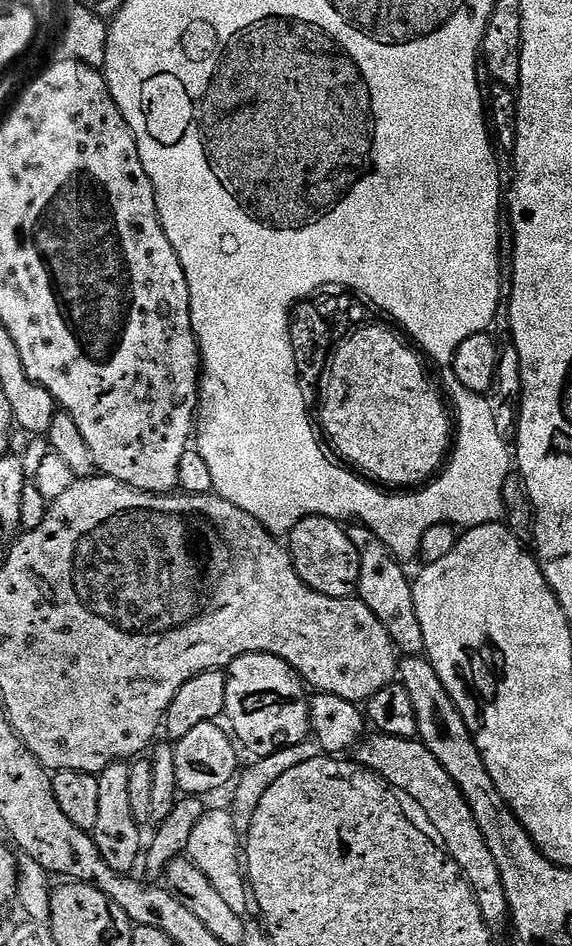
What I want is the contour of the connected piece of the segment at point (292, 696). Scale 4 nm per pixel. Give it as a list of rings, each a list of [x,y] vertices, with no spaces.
[[[247,652],[231,660],[224,677],[223,715],[228,716],[229,725],[227,724],[227,727],[230,729],[235,743],[243,751],[245,748],[250,754],[249,757],[252,758],[269,756],[282,748],[299,745],[300,739],[303,736],[307,737],[310,732],[308,705],[304,692],[306,693],[305,685],[298,679],[291,666],[283,664],[276,656],[261,652]]]

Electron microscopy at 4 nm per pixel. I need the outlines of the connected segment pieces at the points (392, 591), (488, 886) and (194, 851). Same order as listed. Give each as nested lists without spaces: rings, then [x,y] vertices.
[[[363,526],[347,529],[358,557],[358,575],[355,587],[360,588],[360,600],[377,616],[379,627],[383,629],[397,653],[408,658],[416,658],[424,652],[422,626],[418,626],[418,614],[414,614],[412,601],[412,580],[400,569],[401,561],[389,552],[374,533]]]
[[[383,734],[370,736],[355,749],[355,759],[397,793],[405,792],[424,811],[425,818],[432,823],[431,831],[442,841],[452,861],[459,866],[463,879],[470,885],[470,891],[480,908],[480,916],[489,929],[496,930],[503,924],[507,925],[510,917],[498,862],[494,862],[494,854],[490,854],[478,822],[450,774],[442,770],[438,758],[434,758],[434,754],[430,754],[430,750],[426,750],[419,739],[403,740]]]
[[[221,807],[216,811],[205,811],[190,832],[185,855],[207,876],[230,910],[245,915],[247,906],[250,906],[250,894],[242,867],[242,838],[238,836],[233,821],[235,819],[229,809]]]

